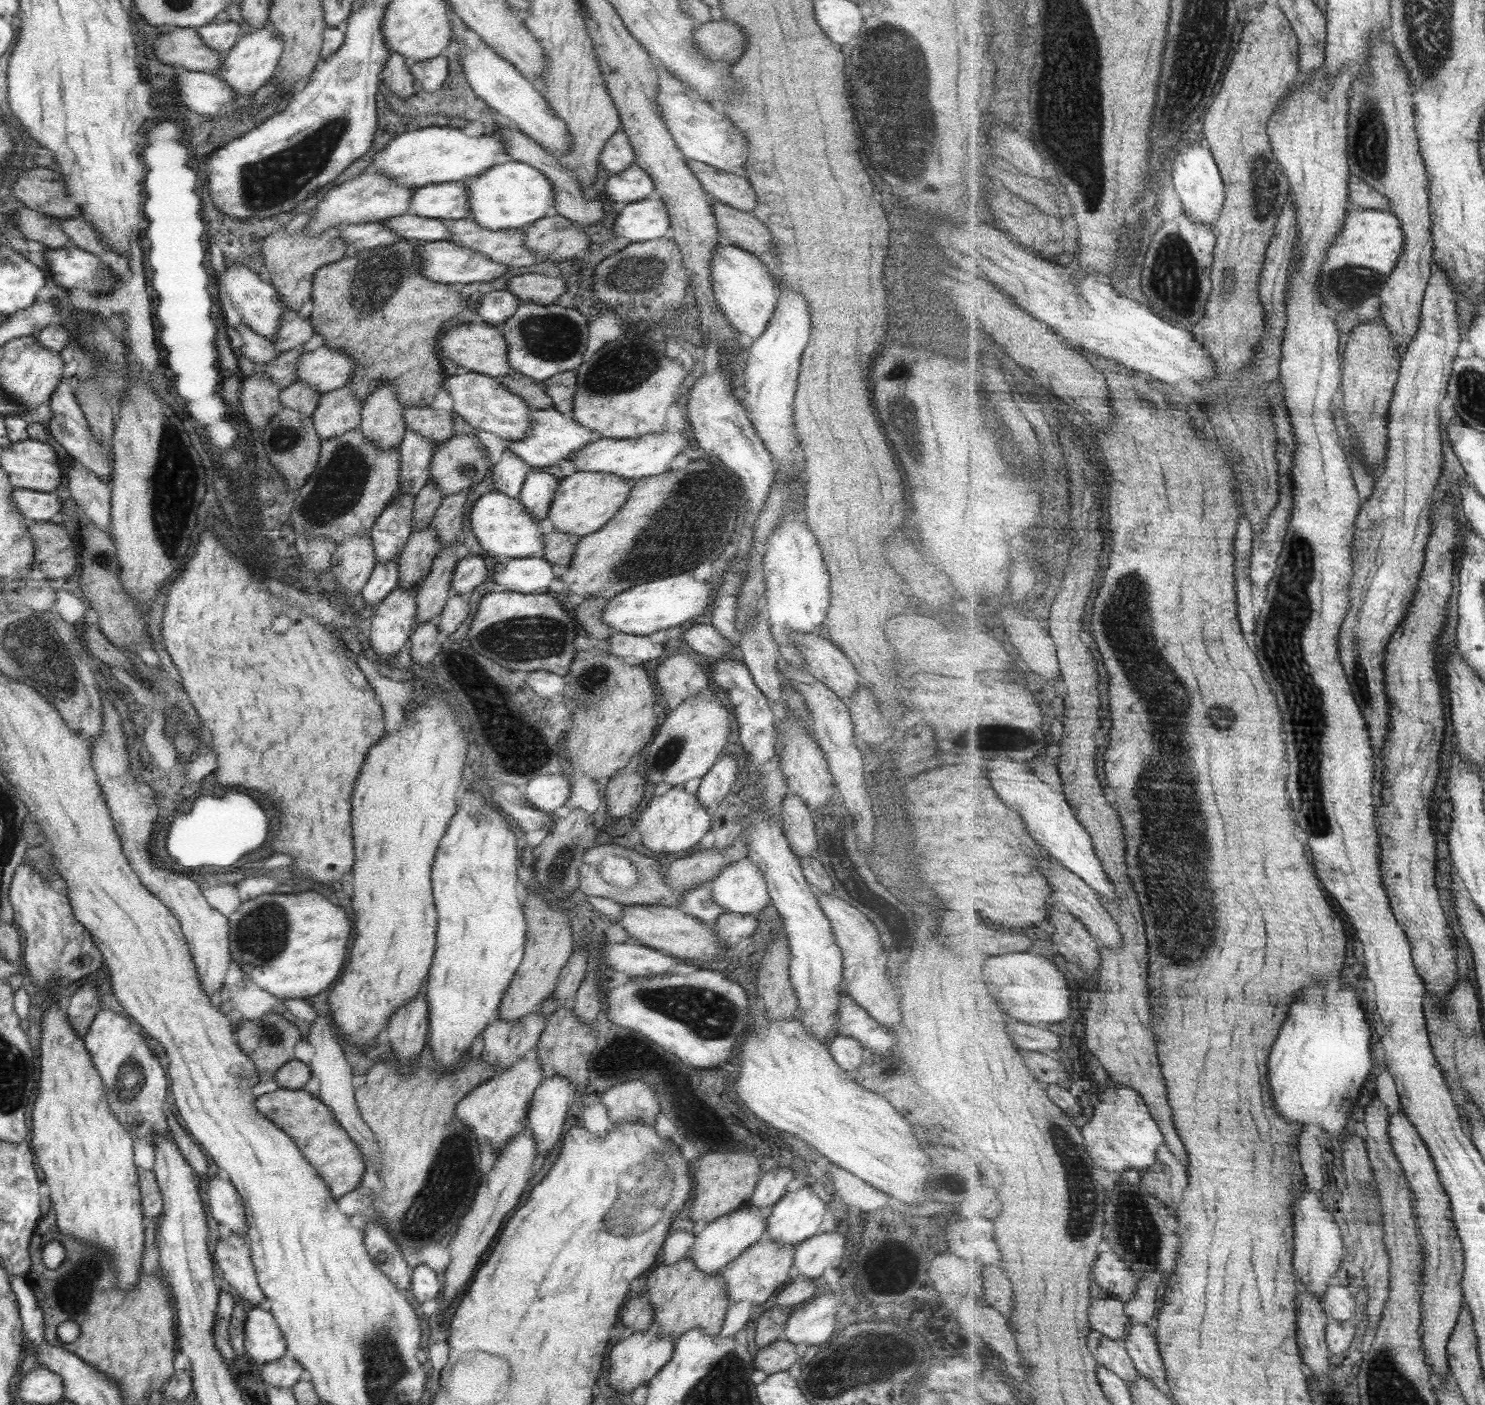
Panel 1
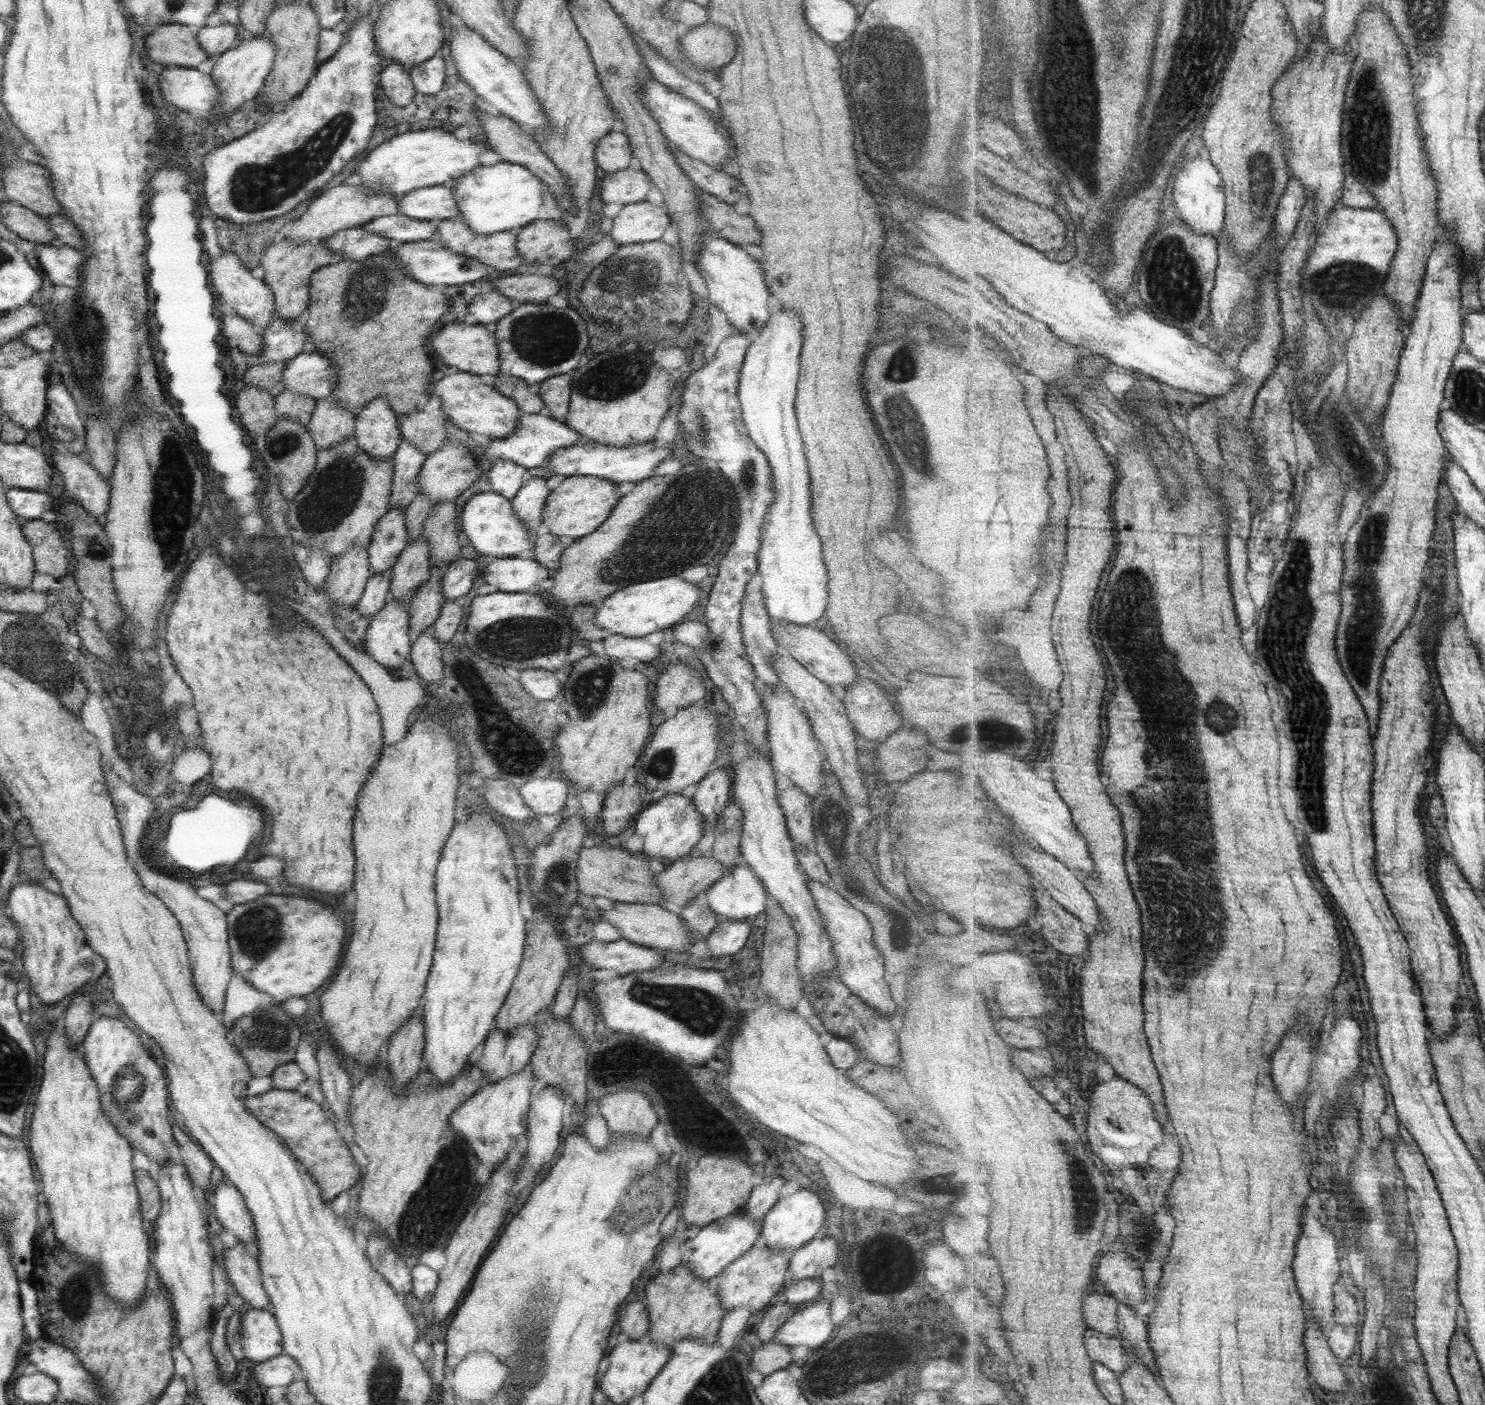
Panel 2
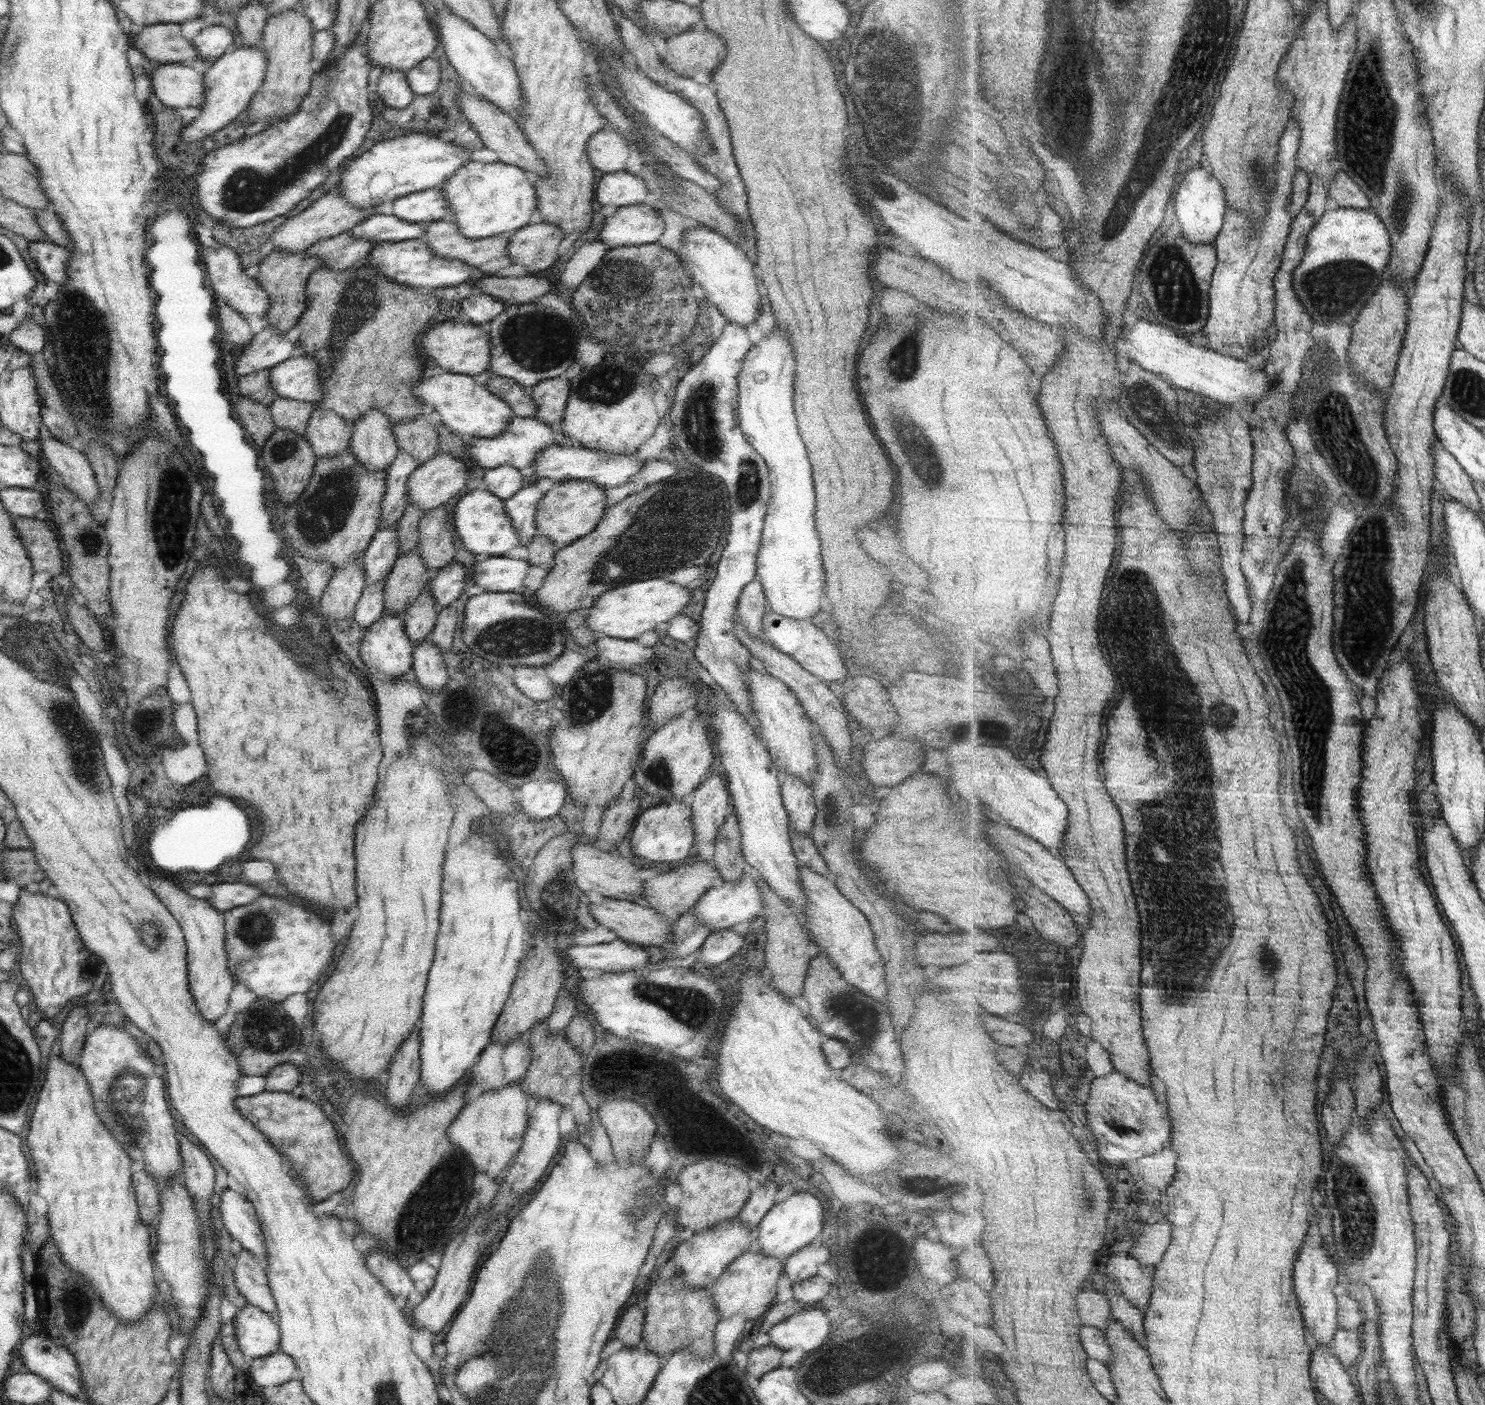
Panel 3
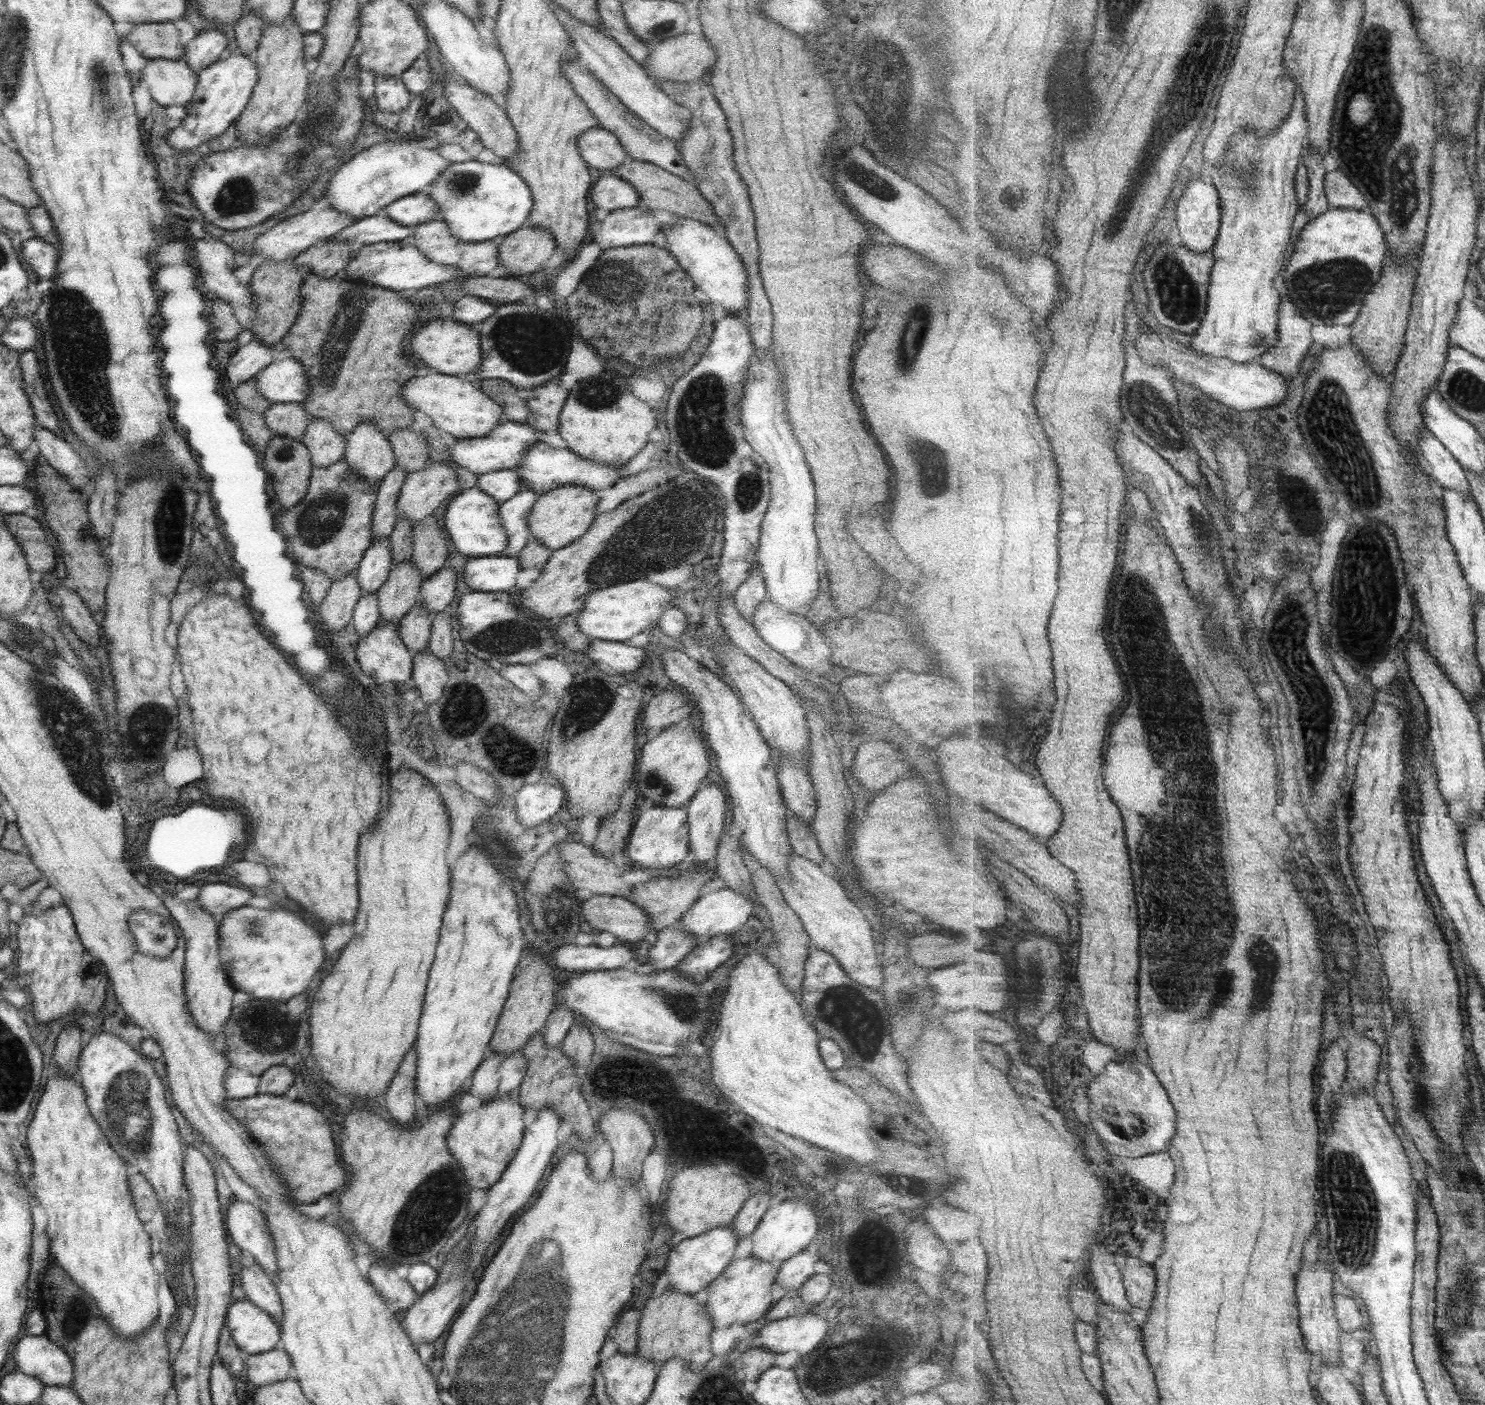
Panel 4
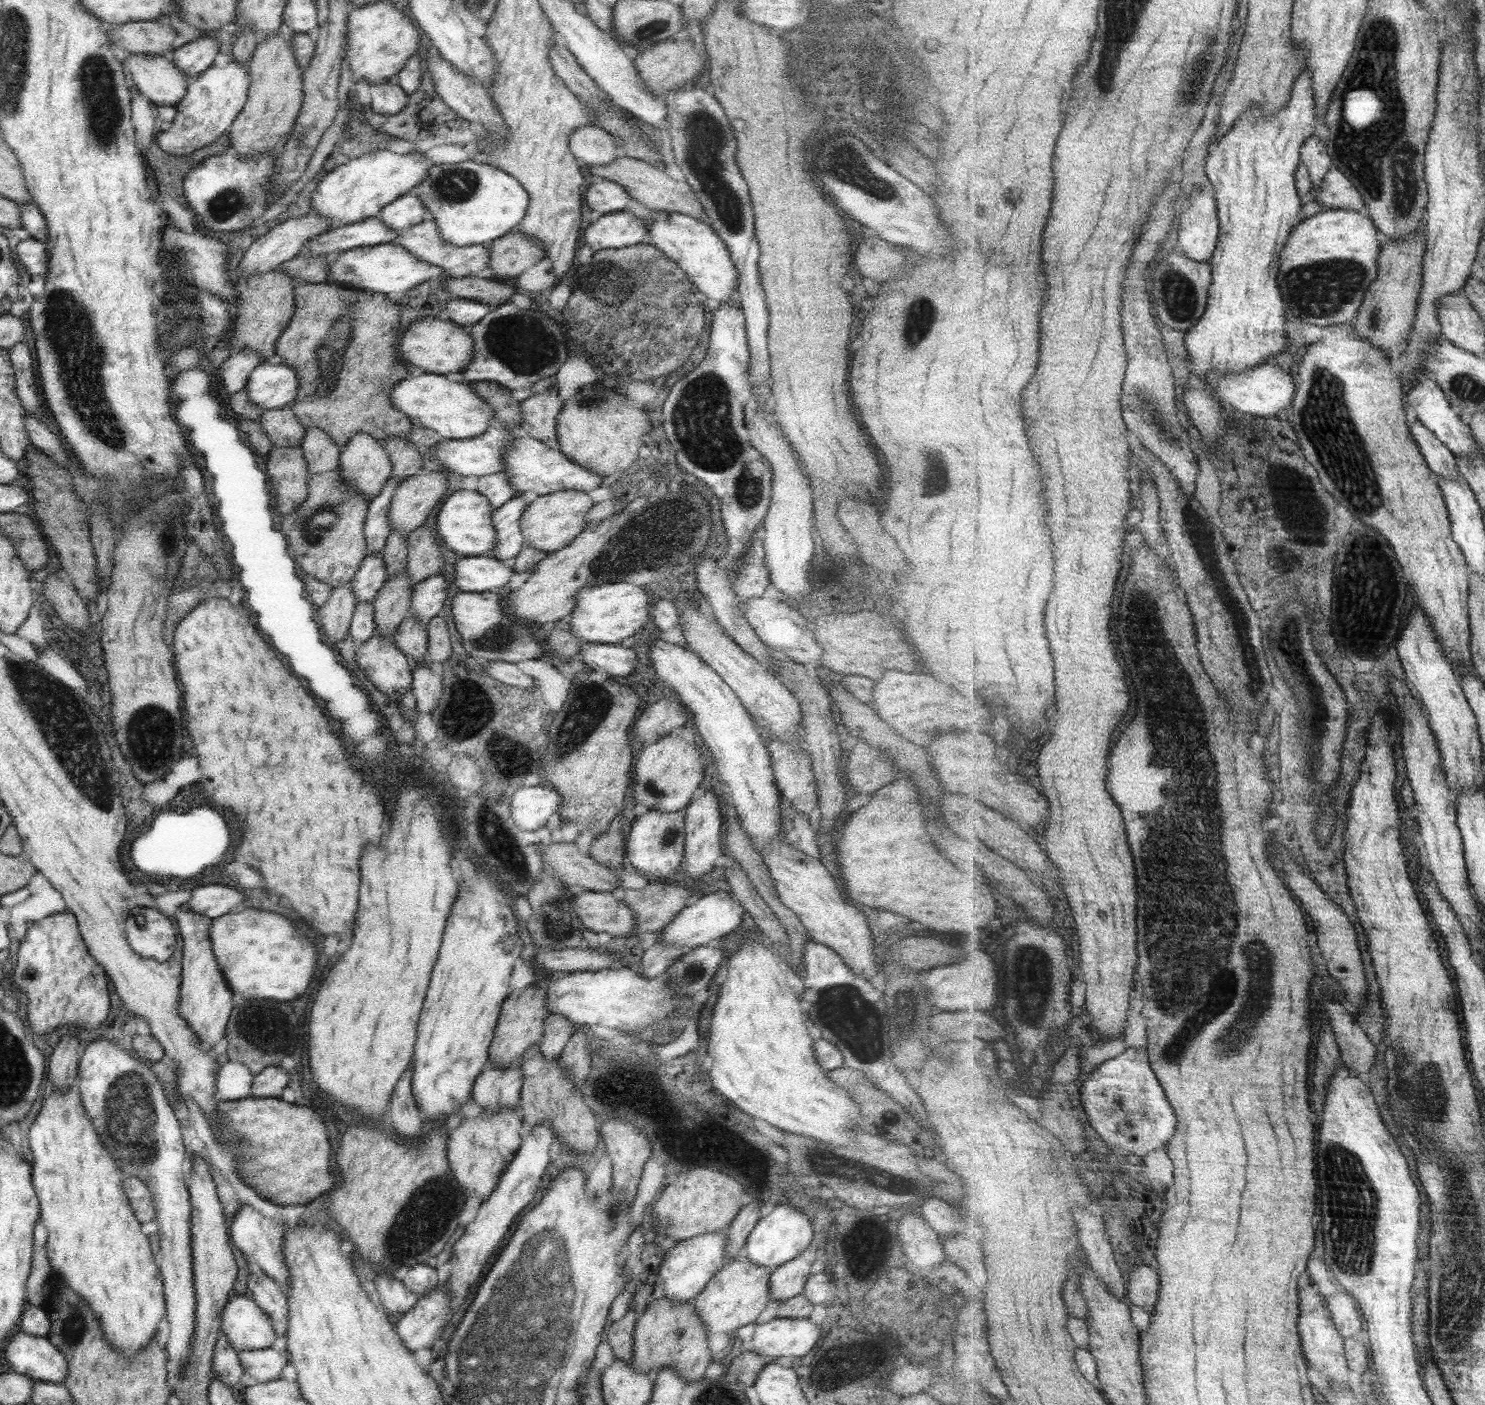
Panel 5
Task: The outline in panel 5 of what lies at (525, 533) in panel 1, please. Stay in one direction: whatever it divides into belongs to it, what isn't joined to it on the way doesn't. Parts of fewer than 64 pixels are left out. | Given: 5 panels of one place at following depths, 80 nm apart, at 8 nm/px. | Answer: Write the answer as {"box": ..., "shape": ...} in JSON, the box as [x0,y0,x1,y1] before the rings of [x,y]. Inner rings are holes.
{"box":[433,489,497,556],"shape":[[[458,489],[443,499],[439,511],[435,514],[433,532],[439,536],[445,548],[453,550],[459,556],[489,555],[497,539],[491,524],[492,512],[493,508],[489,506],[487,499],[476,490]]]}

